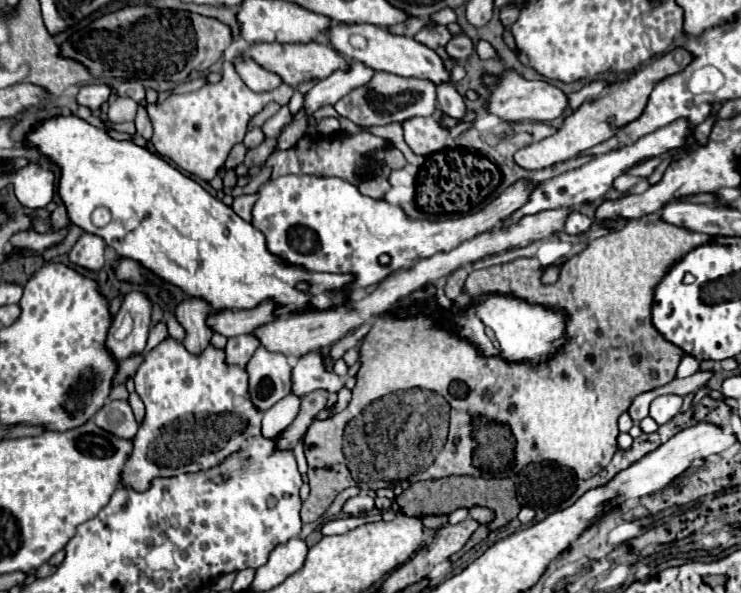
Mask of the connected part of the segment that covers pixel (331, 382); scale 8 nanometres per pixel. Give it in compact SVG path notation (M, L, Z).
M309 351L297 359L297 365L291 371L291 383L291 391L297 397L303 397L317 389L337 393L343 387L343 379L333 371L327 371L327 355L321 351Z

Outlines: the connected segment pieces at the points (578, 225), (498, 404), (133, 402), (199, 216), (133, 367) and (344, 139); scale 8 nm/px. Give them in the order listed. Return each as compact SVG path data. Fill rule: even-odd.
M571 211L571 215L567 215L565 231L569 235L579 235L583 231L589 231L589 227L591 227L591 219L587 215L583 215L581 211Z
M661 213L645 215L641 219L629 219L623 229L617 233L609 233L605 237L593 239L579 255L573 255L567 259L561 267L559 279L553 285L541 283L539 273L539 261L537 259L517 259L513 263L489 267L471 271L465 287L455 297L452 312L466 309L474 304L483 294L498 293L503 295L519 295L519 299L531 299L531 303L543 303L543 307L563 307L567 311L567 335L571 335L571 343L567 343L567 351L563 355L555 355L551 363L543 363L543 367L527 367L527 363L507 363L507 359L499 359L497 355L479 355L479 349L473 343L467 343L467 339L459 339L459 335L451 335L451 331L437 327L432 313L439 308L436 299L435 285L426 285L425 289L413 292L411 295L399 299L387 313L375 319L373 329L367 333L361 345L361 369L357 373L357 385L353 387L353 399L351 403L337 415L325 419L325 421L313 421L309 427L303 449L307 457L307 477L311 493L301 509L303 523L317 521L333 503L333 499L347 487L353 485L353 479L347 471L345 457L341 451L343 443L343 429L347 421L351 421L355 415L363 411L365 405L371 401L399 391L399 389L431 389L445 397L445 389L449 389L449 395L445 397L451 405L451 425L449 425L449 437L445 443L445 449L435 459L435 463L419 473L419 479L439 479L449 475L469 475L479 477L482 471L473 465L473 451L477 449L475 443L475 419L481 423L507 423L507 429L511 429L515 439L515 462L511 471L518 472L533 461L555 461L559 465L571 467L577 477L587 479L601 469L605 469L615 451L617 451L617 419L621 413L625 413L631 405L631 399L643 391L649 391L653 387L665 385L675 379L677 365L681 361L683 351L675 347L673 343L665 341L659 331L655 331L651 323L651 303L653 303L653 289L665 275L665 271L683 255L687 255L697 245L707 243L707 235L689 231L685 227L675 227L661 219ZM415 302L425 303L425 308L416 317L397 318L390 312L397 308L408 309Z
M133 391L131 395L129 395L129 405L131 405L131 409L133 409L133 413L135 413L135 419L137 421L141 421L143 419L143 415L145 415L145 407L143 407L143 401L141 401L141 397Z
M73 113L55 115L37 121L25 135L23 145L27 149L39 149L39 153L59 169L57 191L73 225L81 227L87 233L103 237L103 241L121 257L141 263L159 279L181 287L191 297L205 299L215 309L253 309L269 297L279 305L275 311L277 315L289 315L293 311L305 309L307 305L313 305L319 311L327 311L331 307L347 303L347 287L351 283L351 275L309 273L301 267L283 263L279 257L267 251L261 231L243 221L231 207L211 197L195 179L183 175L163 157L135 145L133 141L111 139L105 127L93 127ZM97 207L107 207L111 211L109 225L95 227L91 223L91 213ZM299 281L307 281L311 289L307 293L297 291L295 285Z
M133 355L133 357L129 357L129 359L125 359L123 363L119 363L119 373L117 373L117 377L115 377L115 383L123 383L129 375L135 375L135 371L137 371L137 367L141 365L141 355Z
M359 133L359 135L333 135L331 137L321 137L321 135L305 135L295 147L287 151L273 151L267 159L267 165L273 167L271 177L287 175L287 173L309 173L309 175L323 175L323 177L341 177L351 183L359 183L359 175L355 175L355 167L363 165L365 159L361 157L363 153L371 149L383 149L387 145L385 139L375 137L371 133Z

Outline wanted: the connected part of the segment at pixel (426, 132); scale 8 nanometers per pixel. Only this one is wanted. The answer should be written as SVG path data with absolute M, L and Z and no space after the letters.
M437 109L431 117L415 117L403 123L405 141L415 155L431 155L445 147L449 131L439 125L441 115L443 113Z

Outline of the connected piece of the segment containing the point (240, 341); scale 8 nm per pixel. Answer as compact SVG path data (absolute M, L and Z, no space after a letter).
M253 333L229 337L229 341L227 341L227 345L225 345L227 363L245 367L245 365L249 363L249 359L251 359L251 355L255 353L257 347L259 347L259 339L255 339Z

